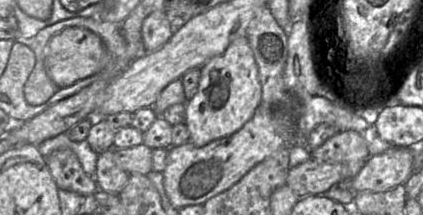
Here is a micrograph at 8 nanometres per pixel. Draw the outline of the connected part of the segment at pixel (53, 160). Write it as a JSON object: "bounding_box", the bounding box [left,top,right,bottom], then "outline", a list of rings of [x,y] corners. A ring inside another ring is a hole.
{"bounding_box":[46,148,97,196],"outline":[[[70,148],[53,151],[46,157],[47,166],[58,188],[87,196],[97,190],[94,176],[86,174],[77,155]]]}

